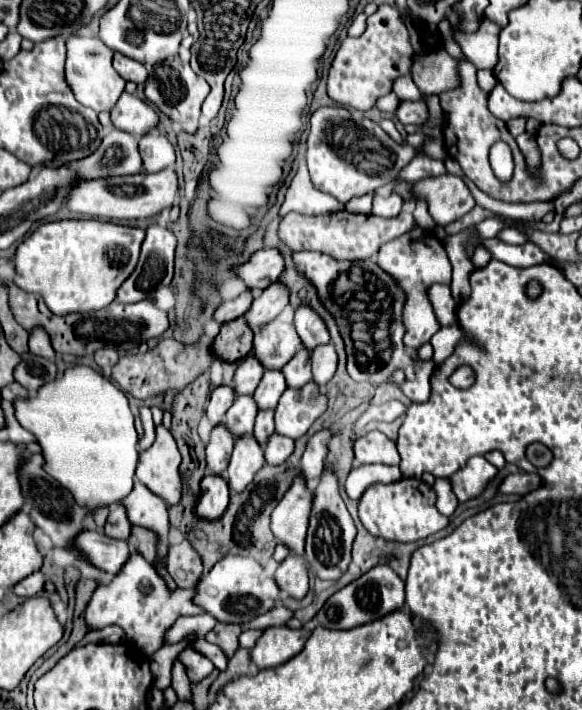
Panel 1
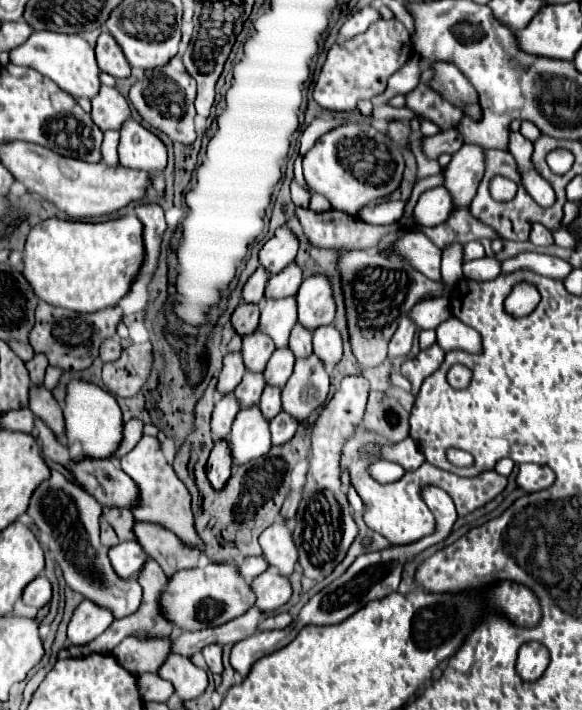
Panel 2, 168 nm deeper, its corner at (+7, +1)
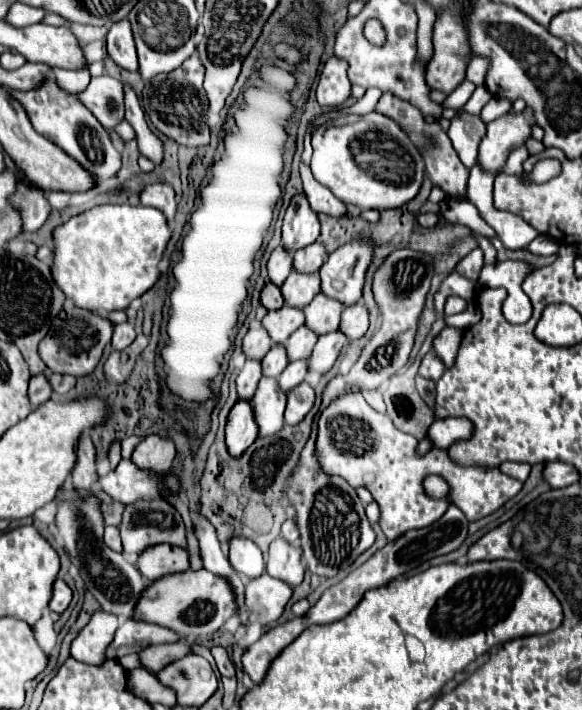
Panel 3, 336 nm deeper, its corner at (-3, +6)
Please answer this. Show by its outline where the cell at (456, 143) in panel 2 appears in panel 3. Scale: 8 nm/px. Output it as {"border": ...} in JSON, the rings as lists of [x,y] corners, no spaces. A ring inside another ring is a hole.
{"border":[[[479,85],[475,89],[475,93],[471,95],[471,99],[457,111],[457,113],[471,113],[471,115],[481,115],[481,109],[485,107],[485,103],[491,99],[491,93],[485,89],[485,85]]]}

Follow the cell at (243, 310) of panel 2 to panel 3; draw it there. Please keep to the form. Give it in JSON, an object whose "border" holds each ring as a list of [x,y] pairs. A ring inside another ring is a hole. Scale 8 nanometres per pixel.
{"border":[[[267,283],[261,291],[261,297],[259,297],[261,305],[267,309],[267,311],[277,311],[283,307],[283,295],[279,291],[279,287],[273,287],[273,283]]]}

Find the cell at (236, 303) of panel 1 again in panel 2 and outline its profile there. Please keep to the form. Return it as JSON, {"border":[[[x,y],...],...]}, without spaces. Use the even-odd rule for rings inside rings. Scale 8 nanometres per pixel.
{"border":[[[259,266],[259,268],[253,272],[253,276],[247,280],[245,288],[243,288],[243,300],[249,302],[249,304],[261,302],[263,296],[265,296],[265,284],[269,282],[269,278],[271,278],[271,274],[269,274],[265,268]]]}

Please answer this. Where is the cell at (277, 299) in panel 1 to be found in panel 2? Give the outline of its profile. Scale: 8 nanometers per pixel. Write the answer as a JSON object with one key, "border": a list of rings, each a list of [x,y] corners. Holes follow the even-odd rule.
{"border":[[[293,262],[289,266],[285,266],[279,274],[271,276],[267,290],[265,290],[265,298],[287,298],[287,296],[295,296],[297,288],[301,286],[301,268]]]}

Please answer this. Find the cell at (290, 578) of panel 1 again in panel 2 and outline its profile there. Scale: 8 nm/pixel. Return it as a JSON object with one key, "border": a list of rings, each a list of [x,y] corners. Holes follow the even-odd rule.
{"border":[[[265,570],[261,576],[257,576],[251,582],[251,588],[255,592],[255,608],[261,612],[271,612],[283,606],[291,598],[291,584],[289,578],[279,576],[275,570]]]}

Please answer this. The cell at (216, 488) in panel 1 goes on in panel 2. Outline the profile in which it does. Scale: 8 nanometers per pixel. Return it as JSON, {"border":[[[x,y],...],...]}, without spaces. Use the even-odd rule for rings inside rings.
{"border":[[[215,440],[215,446],[207,462],[207,478],[215,490],[221,490],[225,486],[225,482],[231,476],[231,468],[233,468],[233,458],[229,456],[229,442]]]}

